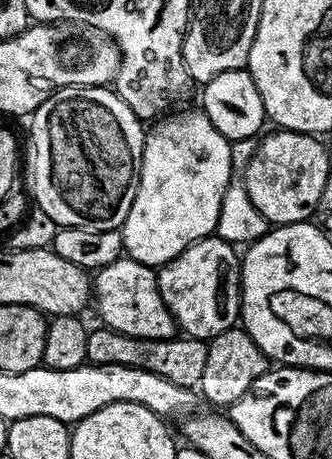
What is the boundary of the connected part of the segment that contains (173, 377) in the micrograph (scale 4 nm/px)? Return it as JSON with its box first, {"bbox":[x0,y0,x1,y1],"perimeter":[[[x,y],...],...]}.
{"bbox":[85,328,208,388],"perimeter":[[[108,328],[100,329],[90,329],[87,336],[85,357],[92,365],[123,364],[131,368],[143,368],[147,372],[155,372],[159,376],[171,380],[171,384],[190,388],[200,387],[203,380],[203,368],[207,365],[208,341],[188,336],[151,340],[150,338],[127,336],[123,332],[115,332]]]}

